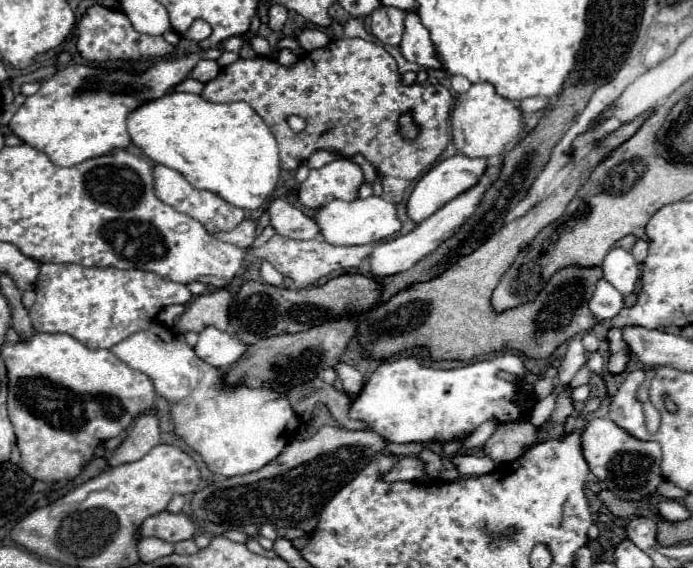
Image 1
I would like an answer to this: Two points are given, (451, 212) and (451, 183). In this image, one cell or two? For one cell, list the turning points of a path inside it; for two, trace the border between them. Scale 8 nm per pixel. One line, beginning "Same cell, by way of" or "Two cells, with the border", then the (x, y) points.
Two cells, with the border (432, 216), (441, 206), (444, 206), (449, 200), (453, 200), (455, 196), (459, 196), (459, 194), (468, 190), (471, 186)

